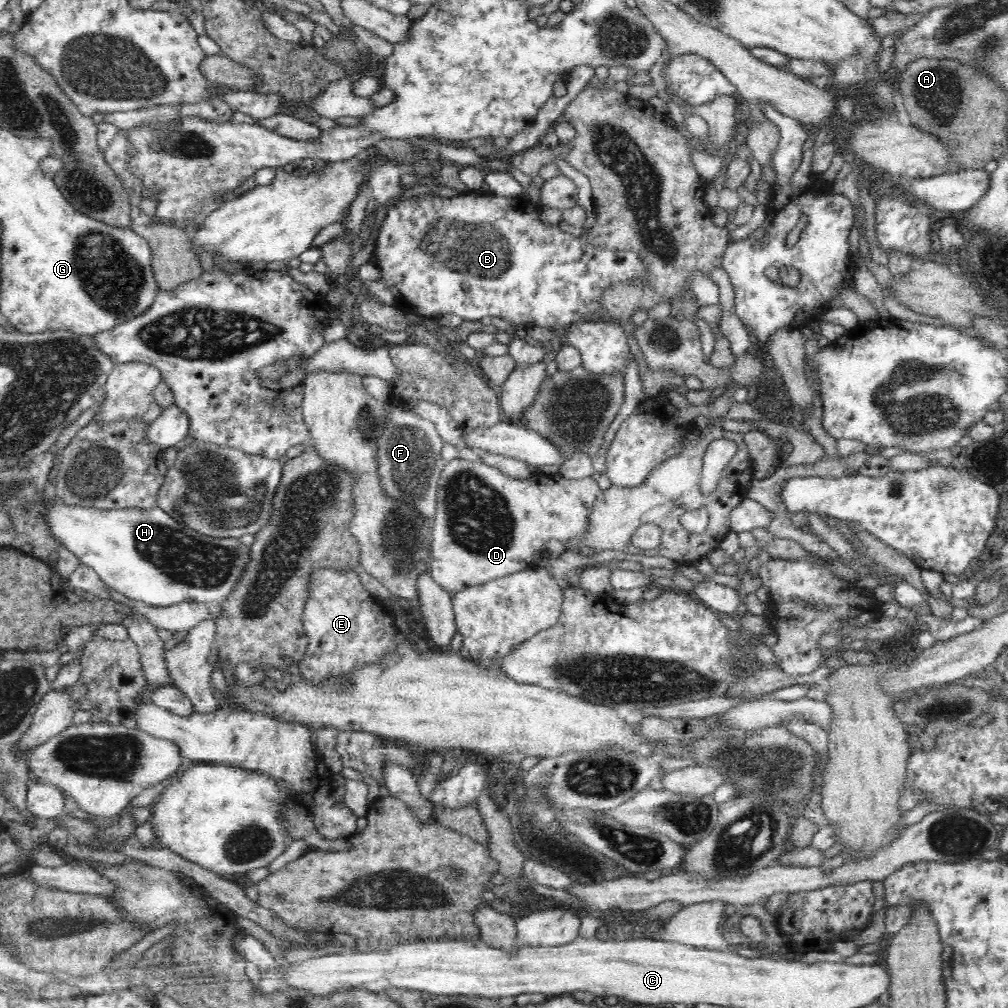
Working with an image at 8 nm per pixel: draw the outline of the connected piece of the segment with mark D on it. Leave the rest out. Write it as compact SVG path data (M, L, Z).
M454 458L445 464L438 482L438 504L434 536L431 540L431 575L446 591L459 593L465 588L496 580L522 572L522 569L537 567L537 554L550 559L546 544L558 540L564 545L564 552L577 552L574 540L581 541L589 529L589 518L594 510L595 500L601 490L597 476L583 480L566 480L559 476L546 476L540 473L530 480L512 479L498 471L496 467L480 460Z

